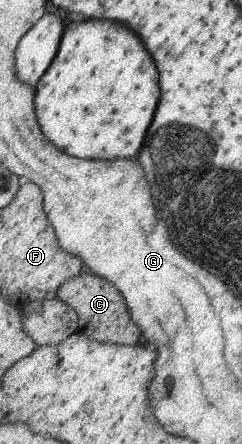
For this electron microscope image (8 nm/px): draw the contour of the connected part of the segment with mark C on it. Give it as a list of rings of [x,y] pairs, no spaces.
[[[80,273],[76,278],[64,283],[56,293],[56,297],[67,303],[79,317],[77,331],[86,337],[98,340],[99,342],[110,342],[111,344],[134,345],[140,339],[140,329],[132,321],[128,307],[118,293],[118,289],[92,275],[92,273]]]

